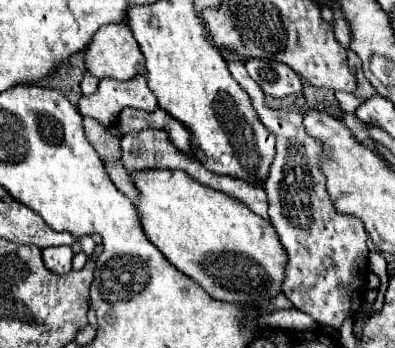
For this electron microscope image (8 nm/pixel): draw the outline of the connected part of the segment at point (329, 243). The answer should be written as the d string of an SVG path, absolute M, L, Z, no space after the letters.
M221 51L233 79L251 97L259 121L277 139L275 157L263 189L269 197L269 221L279 233L289 263L283 281L283 293L299 311L311 315L317 323L339 329L345 319L361 311L367 293L367 245L365 227L355 215L339 213L327 193L325 175L321 171L323 147L311 137L303 125L299 111L275 111L267 105L261 87L247 75L237 55Z

